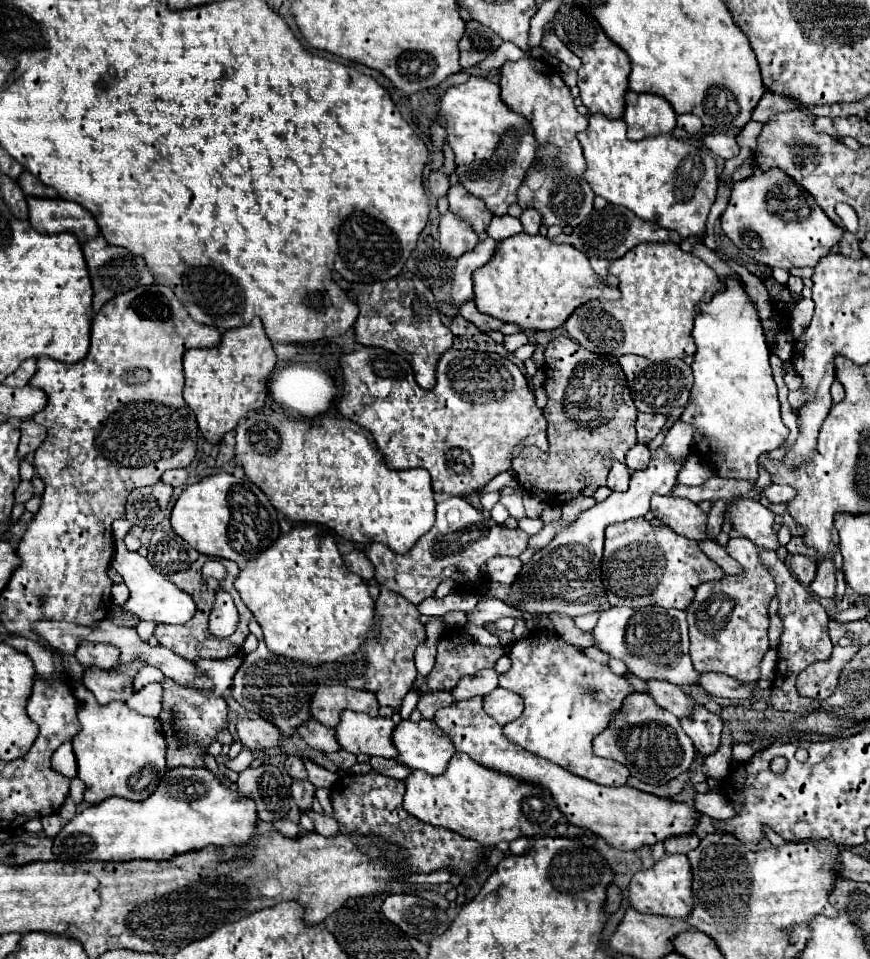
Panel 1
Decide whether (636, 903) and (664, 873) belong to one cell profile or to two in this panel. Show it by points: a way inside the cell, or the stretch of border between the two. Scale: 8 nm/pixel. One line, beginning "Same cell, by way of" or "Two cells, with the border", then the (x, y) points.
Same cell, by way of (641, 895)

